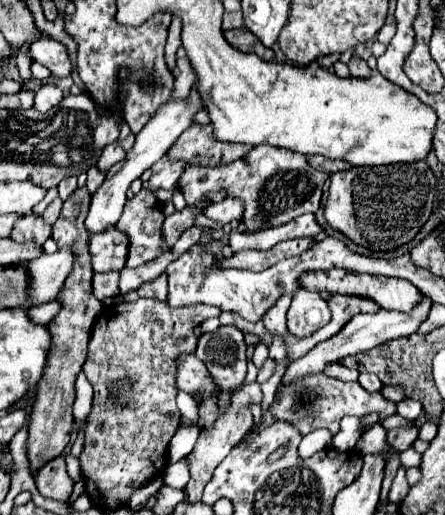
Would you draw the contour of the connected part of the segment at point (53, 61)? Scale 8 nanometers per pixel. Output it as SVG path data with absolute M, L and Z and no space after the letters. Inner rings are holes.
M38 35L32 41L32 57L34 61L46 65L56 77L68 77L72 71L72 63L68 59L68 51L62 43L54 41L48 35Z

